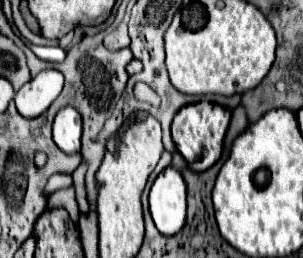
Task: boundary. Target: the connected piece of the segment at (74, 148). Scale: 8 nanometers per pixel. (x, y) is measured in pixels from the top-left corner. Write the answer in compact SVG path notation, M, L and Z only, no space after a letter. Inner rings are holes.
M65 106L53 122L53 140L65 154L75 154L81 148L81 116L75 108Z

